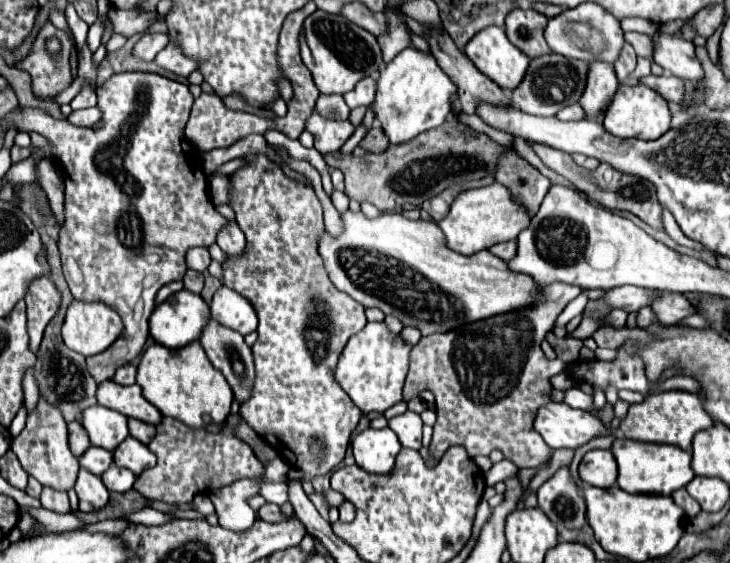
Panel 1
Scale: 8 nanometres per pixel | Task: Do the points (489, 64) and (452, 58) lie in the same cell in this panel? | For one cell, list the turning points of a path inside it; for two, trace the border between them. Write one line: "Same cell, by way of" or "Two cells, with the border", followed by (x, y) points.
Two cells, with the border (463, 51), (472, 61), (472, 64), (480, 69), (480, 72), (488, 76), (492, 82), (499, 84), (500, 88), (511, 91)

